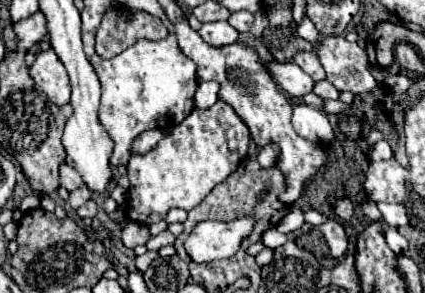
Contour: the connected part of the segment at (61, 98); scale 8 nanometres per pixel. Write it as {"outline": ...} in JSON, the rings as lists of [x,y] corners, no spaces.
{"outline":[[[52,49],[36,55],[36,61],[30,67],[28,75],[48,95],[52,103],[66,105],[70,101],[70,81],[66,67]]]}

